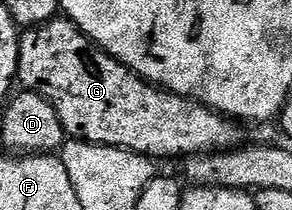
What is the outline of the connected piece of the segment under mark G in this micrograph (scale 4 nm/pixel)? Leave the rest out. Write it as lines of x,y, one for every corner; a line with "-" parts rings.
66,17
50,19
48,23
43,23
40,27
27,29
22,32
19,40
19,73
17,79
20,84
23,82
21,84
22,90
44,95
49,100
53,105
53,109
57,109
57,117
61,117
61,125
68,136
74,137
76,140
83,140
86,143
119,147
121,150
145,155
152,161
160,161
159,159
175,159
178,155
190,157
192,155
209,155
217,151
234,151
244,142
242,131
244,128
236,120
228,119
227,116
211,110
210,107
204,107
203,104
195,102
194,99
186,99
180,95
174,95
172,91
164,91
163,88
148,83
146,79
140,79
125,64
118,63
110,53
101,50
91,38
79,30
79,26
76,23
71,22

